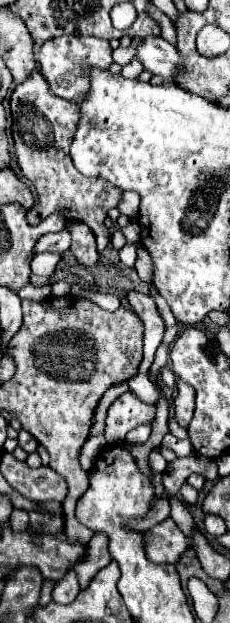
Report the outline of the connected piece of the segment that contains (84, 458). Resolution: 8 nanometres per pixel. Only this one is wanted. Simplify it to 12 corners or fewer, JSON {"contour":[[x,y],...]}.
{"contour":[[92,436],[84,442],[80,464],[86,470],[94,468],[102,448],[104,436]]}

